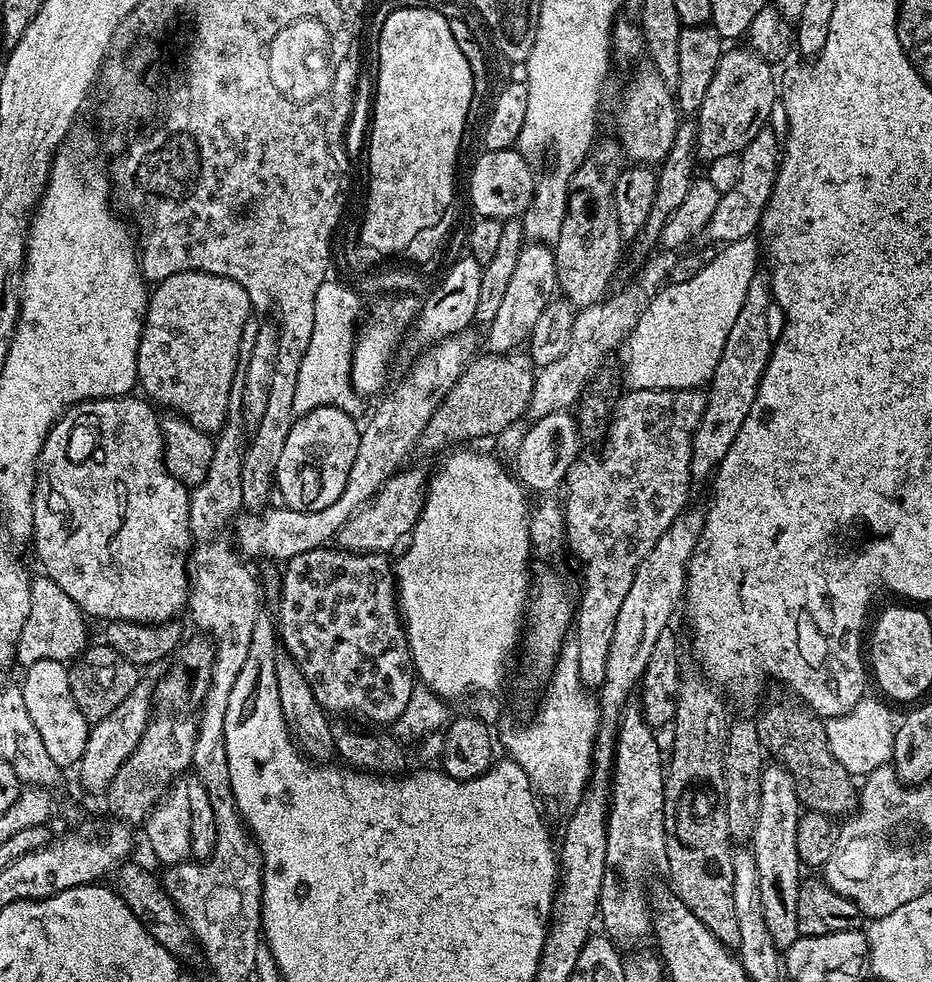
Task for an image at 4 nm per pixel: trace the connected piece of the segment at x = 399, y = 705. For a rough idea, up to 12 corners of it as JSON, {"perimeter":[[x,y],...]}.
{"perimeter":[[283,565],[279,639],[324,711],[392,726],[414,689],[394,568]]}

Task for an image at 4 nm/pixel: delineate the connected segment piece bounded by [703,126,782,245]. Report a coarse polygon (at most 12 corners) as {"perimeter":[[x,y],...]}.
{"perimeter":[[766,126],[739,153],[740,173],[703,235],[752,236],[782,159]]}

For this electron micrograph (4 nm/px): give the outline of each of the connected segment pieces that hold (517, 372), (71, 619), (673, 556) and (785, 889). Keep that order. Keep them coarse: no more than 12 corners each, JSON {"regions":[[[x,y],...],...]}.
{"regions":[[[527,351],[469,359],[419,438],[434,452],[525,415]],[[53,579],[31,581],[16,643],[23,667],[89,645],[84,613]],[[685,507],[630,582],[598,689],[620,717],[684,599],[704,528]],[[783,764],[762,774],[750,851],[777,947],[801,937],[798,822]]]}

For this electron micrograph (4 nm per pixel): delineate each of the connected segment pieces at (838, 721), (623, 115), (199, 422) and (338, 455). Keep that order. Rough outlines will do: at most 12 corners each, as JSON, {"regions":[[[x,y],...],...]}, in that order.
{"regions":[[[861,698],[824,726],[856,778],[893,763],[898,720]],[[651,66],[616,112],[629,161],[664,159],[678,131],[673,89]],[[179,272],[151,289],[136,371],[153,405],[219,433],[247,290]],[[343,410],[293,419],[275,487],[320,511],[342,494],[361,429]]]}

